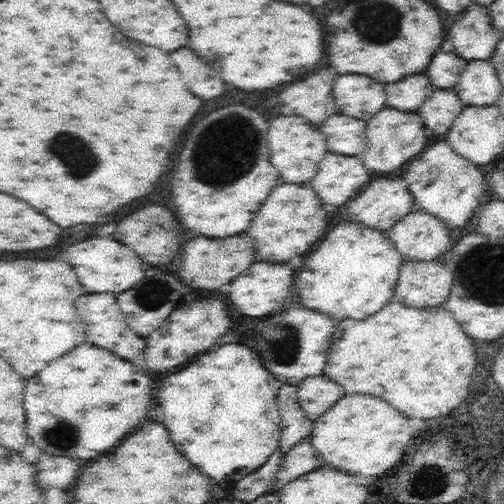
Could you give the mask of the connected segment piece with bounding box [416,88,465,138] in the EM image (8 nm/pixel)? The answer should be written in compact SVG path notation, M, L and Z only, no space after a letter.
M435 88L416 111L424 119L428 130L432 134L440 134L442 138L452 128L454 119L464 105L455 88Z

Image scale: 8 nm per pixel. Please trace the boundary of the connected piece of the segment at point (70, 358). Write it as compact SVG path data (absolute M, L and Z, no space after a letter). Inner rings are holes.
M82 342L30 376L24 400L26 428L36 444L50 452L38 456L40 484L66 488L78 478L80 464L76 458L94 458L110 452L148 414L152 388L150 374L92 342Z

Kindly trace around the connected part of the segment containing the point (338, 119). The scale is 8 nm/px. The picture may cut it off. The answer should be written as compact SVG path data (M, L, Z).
M340 111L318 125L326 135L329 151L361 157L367 149L366 123L364 119Z

